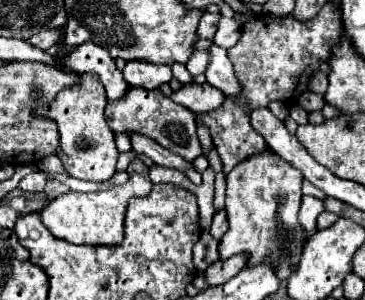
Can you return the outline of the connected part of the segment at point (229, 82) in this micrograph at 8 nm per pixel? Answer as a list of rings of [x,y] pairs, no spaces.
[[[213,44],[209,48],[209,52],[211,52],[211,62],[209,62],[209,68],[205,72],[207,82],[211,86],[219,88],[227,98],[231,98],[231,100],[237,102],[239,96],[241,96],[241,84],[235,78],[233,64],[227,58],[227,50],[223,50],[223,48],[219,48],[219,46]]]

